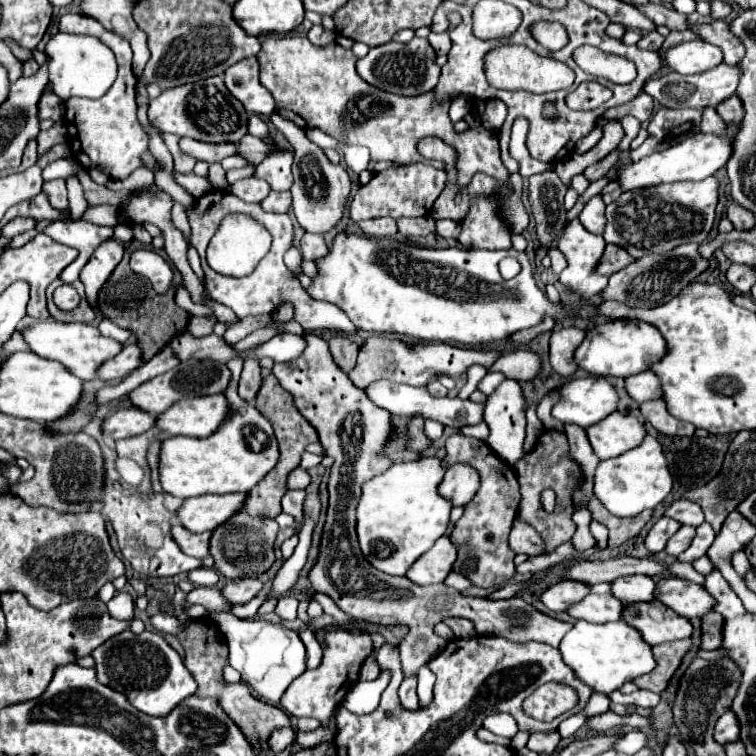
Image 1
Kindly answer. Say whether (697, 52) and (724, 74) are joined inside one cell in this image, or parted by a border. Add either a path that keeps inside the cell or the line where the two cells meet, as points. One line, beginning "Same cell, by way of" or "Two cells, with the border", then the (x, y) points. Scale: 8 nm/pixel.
Two cells, with the border (669, 71), (677, 72), (681, 75), (696, 75), (709, 72), (711, 69), (714, 69), (715, 67), (722, 65), (724, 62)

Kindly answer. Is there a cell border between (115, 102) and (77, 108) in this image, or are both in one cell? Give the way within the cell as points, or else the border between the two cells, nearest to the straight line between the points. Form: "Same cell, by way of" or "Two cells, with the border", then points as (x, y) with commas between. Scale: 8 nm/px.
Same cell, by way of (100, 118)

